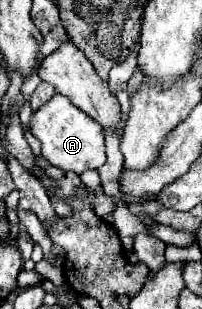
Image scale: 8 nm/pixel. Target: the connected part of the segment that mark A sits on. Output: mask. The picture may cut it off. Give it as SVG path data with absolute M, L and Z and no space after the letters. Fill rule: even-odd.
M55 95L41 109L31 115L31 133L41 141L41 155L63 171L75 171L81 175L87 169L99 169L105 163L105 135L101 125L89 119L81 109L69 103L67 97Z

